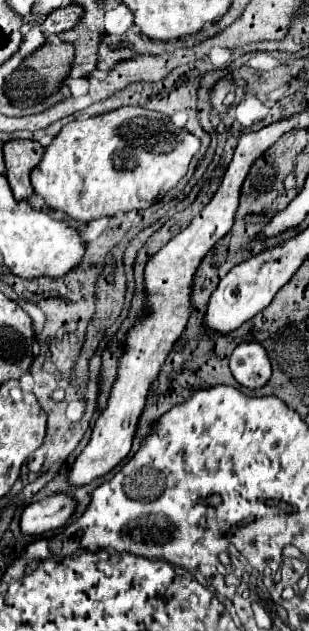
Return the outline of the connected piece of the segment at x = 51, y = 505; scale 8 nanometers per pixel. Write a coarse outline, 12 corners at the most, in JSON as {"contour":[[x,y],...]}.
{"contour":[[65,492],[29,504],[21,514],[25,534],[61,528],[77,508]]}

